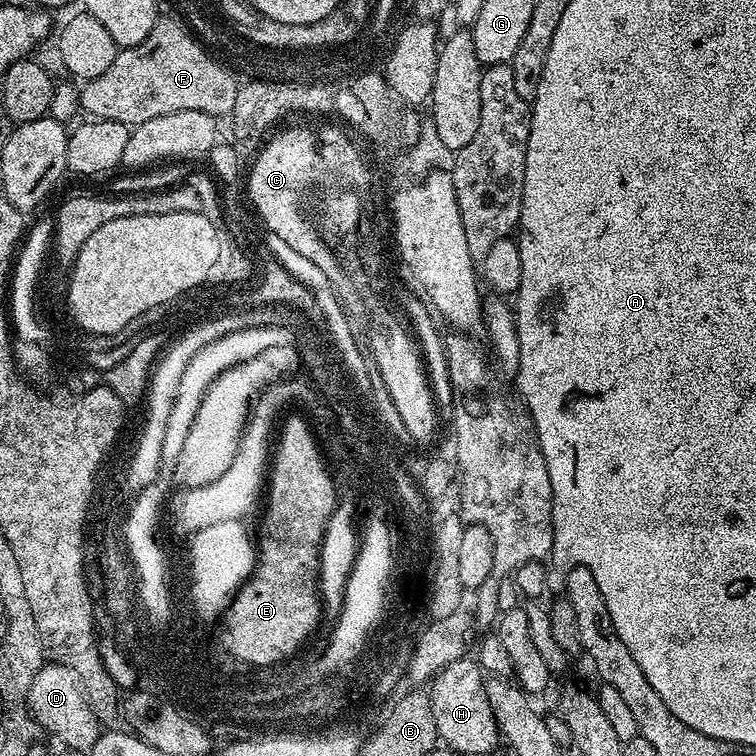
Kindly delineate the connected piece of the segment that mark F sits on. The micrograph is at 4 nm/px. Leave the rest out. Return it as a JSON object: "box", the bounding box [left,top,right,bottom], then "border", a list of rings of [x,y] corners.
{"box":[79,14,234,126],"border":[[[168,14],[157,20],[150,34],[138,46],[119,49],[110,62],[110,70],[98,78],[87,81],[79,89],[80,107],[88,111],[89,117],[110,122],[122,122],[135,126],[142,122],[150,122],[150,118],[158,118],[162,114],[174,114],[178,110],[198,110],[211,116],[226,114],[232,104],[234,78],[219,63],[212,52],[201,43],[190,31],[183,19],[173,20]]]}

